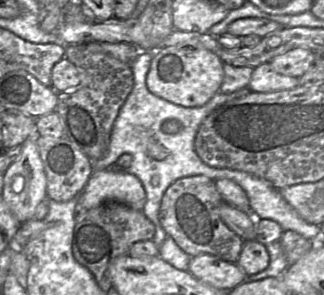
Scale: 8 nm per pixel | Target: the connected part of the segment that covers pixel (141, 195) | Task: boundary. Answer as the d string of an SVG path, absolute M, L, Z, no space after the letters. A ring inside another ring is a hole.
M112 169L94 170L79 194L78 204L90 210L107 201L116 201L135 210L143 210L146 192L135 175Z

